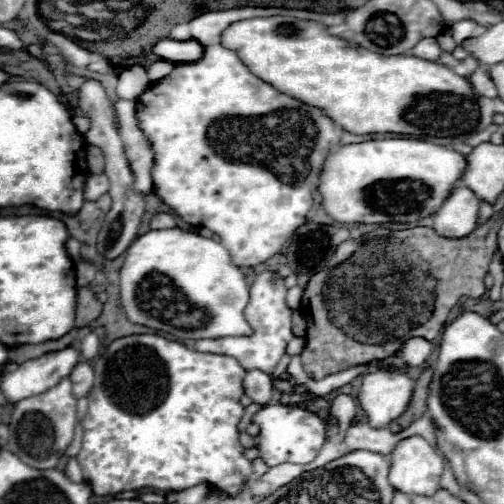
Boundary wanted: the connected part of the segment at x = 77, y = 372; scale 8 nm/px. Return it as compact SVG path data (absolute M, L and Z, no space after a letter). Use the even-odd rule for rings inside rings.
M80 361L72 369L72 373L68 377L70 377L72 385L74 385L74 389L72 389L74 397L84 397L84 395L88 395L90 387L94 383L94 369L92 369L92 365L88 361Z

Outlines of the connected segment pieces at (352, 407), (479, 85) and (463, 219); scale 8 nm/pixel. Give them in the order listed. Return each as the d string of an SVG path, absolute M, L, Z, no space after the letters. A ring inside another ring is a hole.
M338 395L330 407L330 415L340 421L340 425L348 425L358 409L358 403L350 395Z
M478 67L478 69L472 73L470 83L472 83L472 87L474 87L480 95L484 95L484 97L490 97L490 99L492 99L492 97L498 97L498 91L496 91L492 79L486 75L486 67Z
M456 185L442 207L434 213L434 231L442 237L466 237L478 225L480 199L462 185Z

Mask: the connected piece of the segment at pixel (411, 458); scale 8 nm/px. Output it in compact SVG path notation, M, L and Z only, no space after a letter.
M418 435L402 439L390 453L388 481L396 491L432 495L440 489L442 471L444 457Z

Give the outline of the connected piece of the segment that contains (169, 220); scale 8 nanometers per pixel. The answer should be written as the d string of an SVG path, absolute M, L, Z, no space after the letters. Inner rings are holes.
M156 213L152 219L152 229L172 229L176 227L176 221L168 213Z

